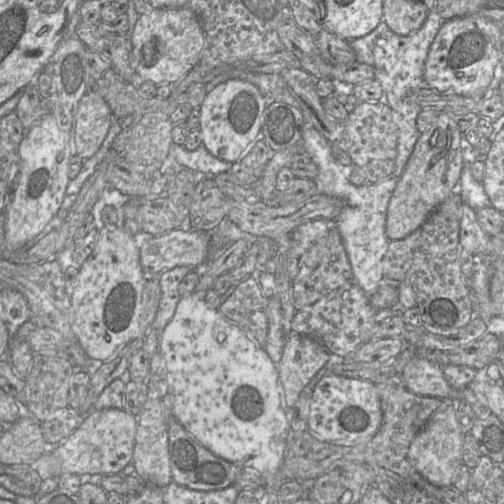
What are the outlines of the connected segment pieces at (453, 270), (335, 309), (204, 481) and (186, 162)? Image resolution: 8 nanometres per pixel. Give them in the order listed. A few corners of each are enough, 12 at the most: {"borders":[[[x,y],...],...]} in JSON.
{"borders":[[[451,194],[390,240],[383,278],[410,284],[422,326],[455,333],[475,316]],[[353,281],[296,311],[291,330],[350,357],[376,310]],[[174,418],[168,426],[172,481],[222,490],[242,471],[200,445]],[[172,142],[170,153],[199,176],[230,172],[233,164],[203,144],[189,151]]]}

